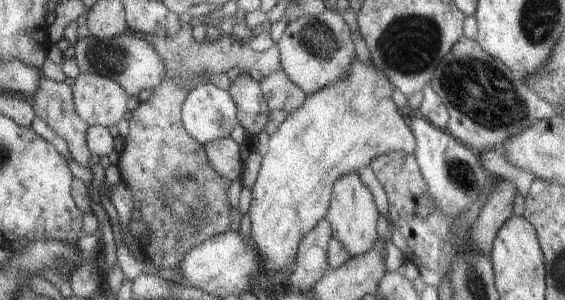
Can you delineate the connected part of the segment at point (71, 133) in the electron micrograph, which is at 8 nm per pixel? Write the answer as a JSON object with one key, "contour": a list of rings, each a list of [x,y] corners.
{"contour":[[[44,77],[41,80],[40,90],[32,96],[32,104],[37,118],[43,121],[52,131],[66,140],[71,156],[82,167],[88,167],[91,151],[87,144],[89,125],[78,116],[73,105],[73,86],[64,82],[54,82]]]}

